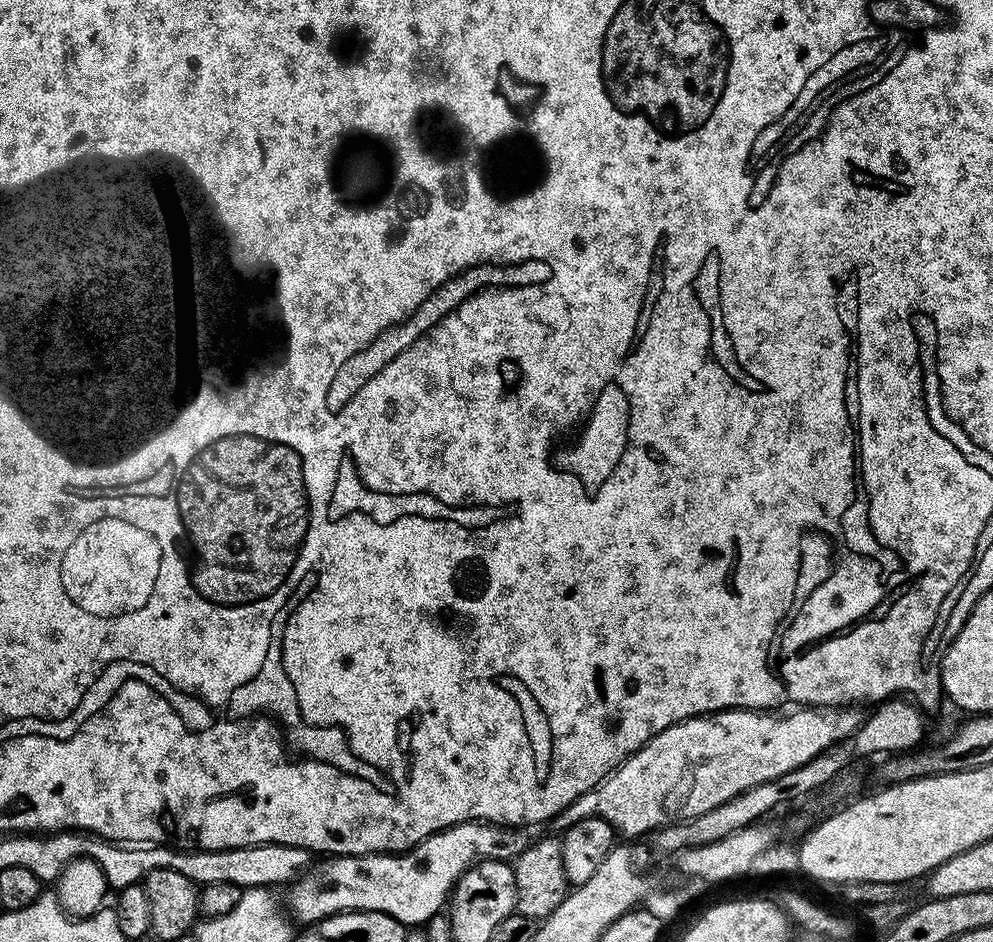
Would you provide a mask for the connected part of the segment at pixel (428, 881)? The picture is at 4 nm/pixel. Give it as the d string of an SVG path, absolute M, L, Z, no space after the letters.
M467 820L461 824L454 825L453 828L443 828L440 832L436 832L430 838L426 838L422 842L418 842L409 848L406 852L397 852L395 854L391 852L371 852L365 856L341 856L339 854L329 855L321 862L313 863L312 867L308 871L302 873L300 877L293 880L291 884L287 885L286 892L288 892L288 904L286 900L286 912L289 917L297 925L311 926L317 924L319 920L326 919L327 916L337 916L340 912L377 912L378 914L386 914L390 918L394 918L400 924L405 926L424 926L427 920L432 920L436 915L441 915L442 909L449 903L452 890L456 886L457 880L460 879L462 874L466 874L466 870L470 870L476 864L479 864L481 860L507 860L509 862L515 861L518 854L522 854L524 848L528 847L530 843L530 836L527 836L527 831L519 828L506 828L498 824L485 824L482 820Z

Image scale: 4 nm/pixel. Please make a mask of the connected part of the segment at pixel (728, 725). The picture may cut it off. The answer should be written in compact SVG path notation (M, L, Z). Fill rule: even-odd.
M800 706L795 710L781 712L730 708L726 712L713 712L707 716L690 716L646 741L633 756L623 760L597 788L582 794L573 804L566 806L566 810L557 814L550 821L551 827L556 827L555 831L563 834L578 822L599 818L610 825L613 833L647 837L664 825L694 820L696 816L706 814L724 802L730 802L740 792L780 778L810 762L812 758L817 758L828 747L850 738L861 726L862 716L856 712L859 711L852 706Z

